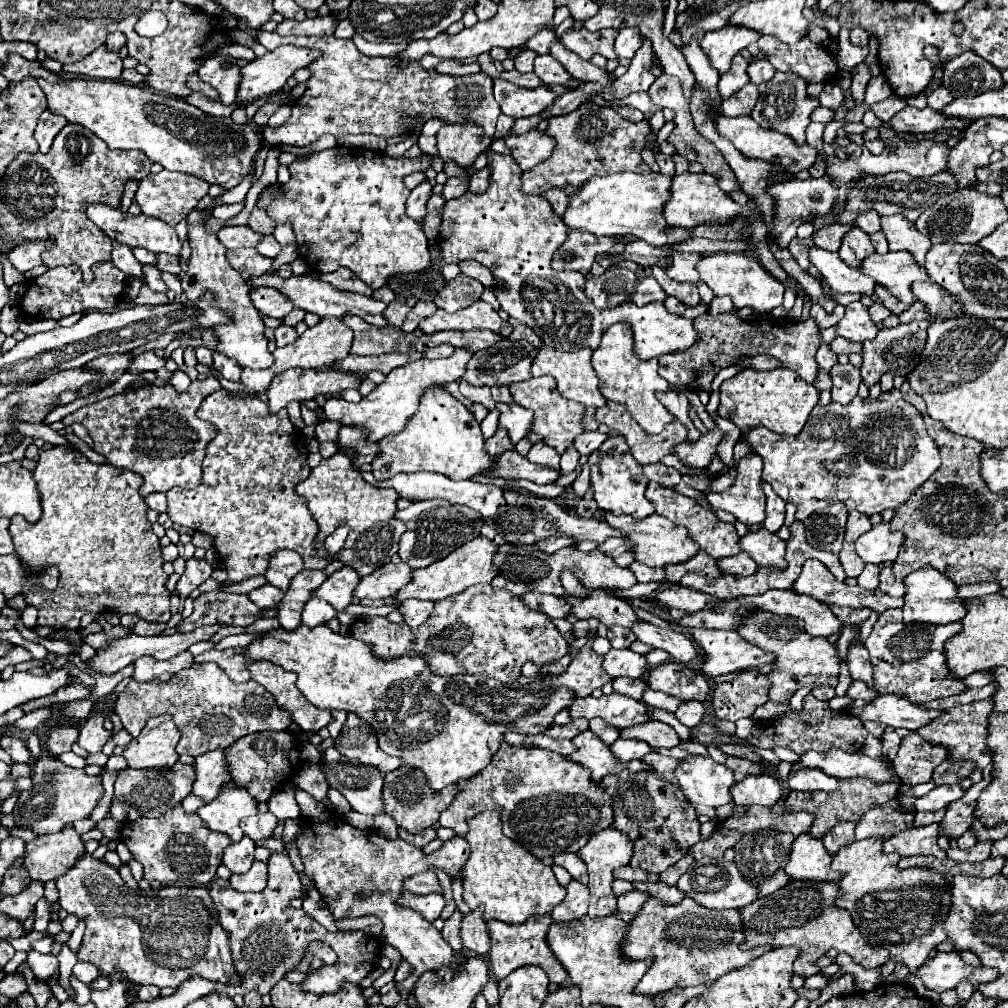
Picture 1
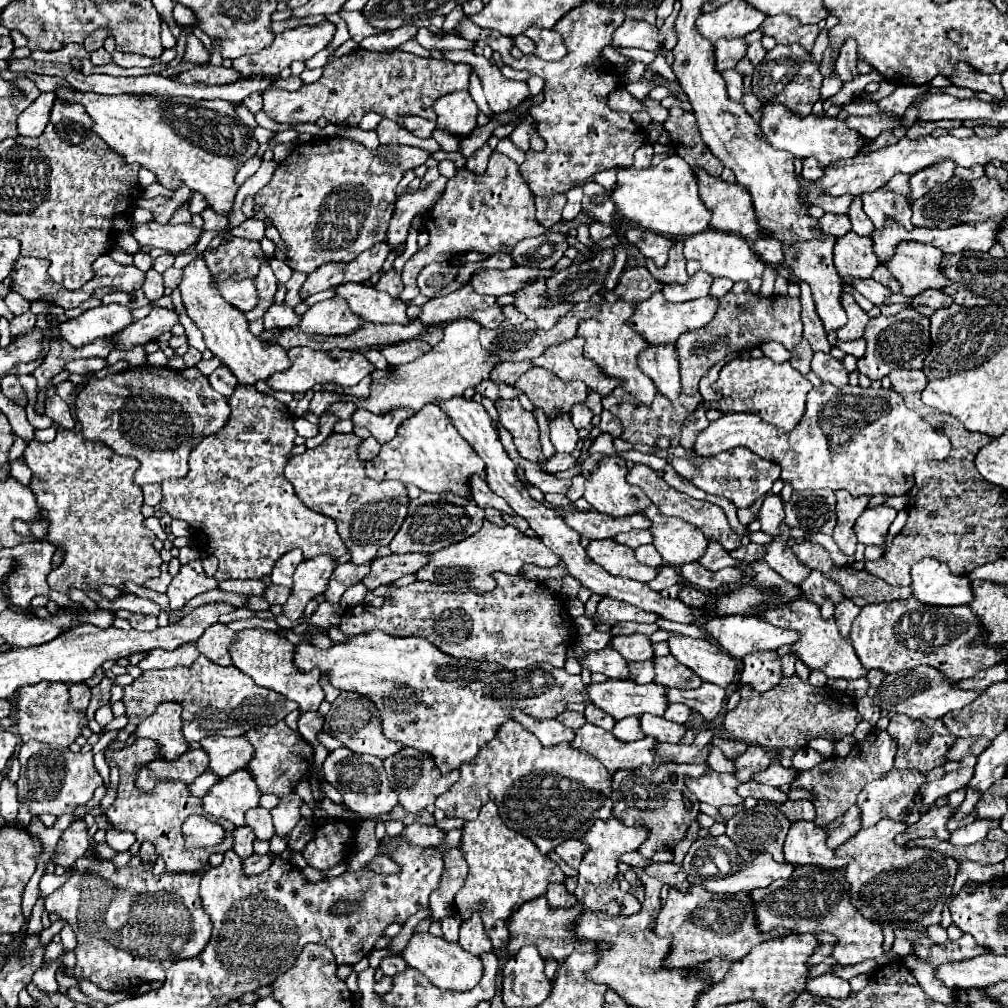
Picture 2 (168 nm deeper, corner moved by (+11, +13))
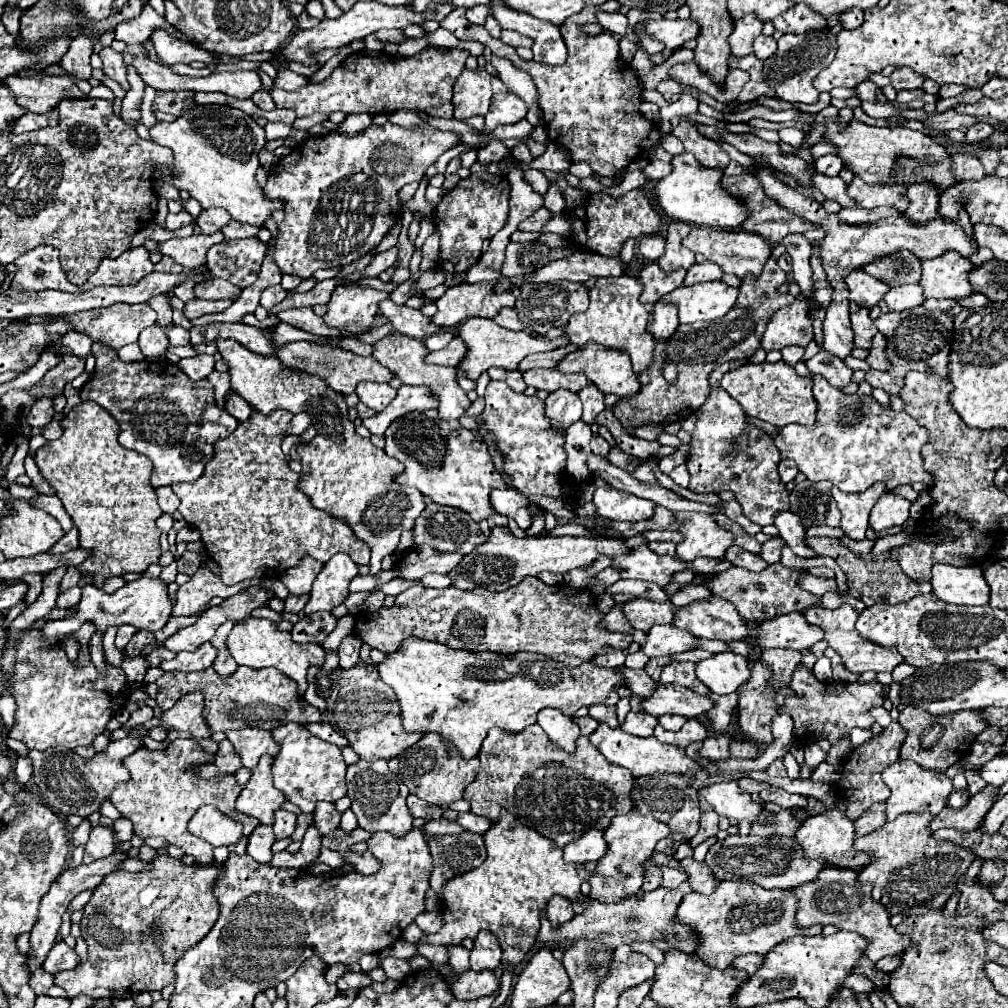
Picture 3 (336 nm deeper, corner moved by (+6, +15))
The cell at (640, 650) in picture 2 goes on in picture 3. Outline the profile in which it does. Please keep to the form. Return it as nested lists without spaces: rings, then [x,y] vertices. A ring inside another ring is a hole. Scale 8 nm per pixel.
[[[657,625],[647,633],[647,641],[645,645],[641,645],[641,653],[645,653],[647,657],[663,657],[693,647],[697,647],[697,641],[691,633],[685,633],[683,629],[671,625]]]

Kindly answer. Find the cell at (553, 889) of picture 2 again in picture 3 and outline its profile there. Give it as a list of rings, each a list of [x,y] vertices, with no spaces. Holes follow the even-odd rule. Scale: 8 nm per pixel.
[[[553,895],[547,903],[547,911],[549,911],[549,921],[553,921],[553,925],[559,925],[563,921],[569,921],[575,913],[571,907],[571,901],[561,897],[561,895]]]

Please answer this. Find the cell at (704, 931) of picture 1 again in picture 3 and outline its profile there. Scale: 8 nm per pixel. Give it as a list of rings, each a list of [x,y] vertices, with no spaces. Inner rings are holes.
[[[721,881],[711,895],[689,893],[677,907],[675,921],[689,925],[697,933],[699,957],[717,969],[725,969],[731,961],[745,953],[765,955],[773,945],[793,935],[817,935],[821,927],[797,929],[797,899],[787,889],[763,889],[749,881]]]

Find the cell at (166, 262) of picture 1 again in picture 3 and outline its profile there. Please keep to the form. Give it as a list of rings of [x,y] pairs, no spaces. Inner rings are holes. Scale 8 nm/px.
[[[163,257],[163,259],[155,265],[155,271],[165,271],[165,273],[183,273],[185,267],[177,265],[171,257]]]

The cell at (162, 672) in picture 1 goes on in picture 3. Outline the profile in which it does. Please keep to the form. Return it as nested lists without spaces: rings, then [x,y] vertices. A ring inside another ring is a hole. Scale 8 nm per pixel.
[[[203,643],[197,651],[193,653],[177,653],[171,661],[163,661],[159,667],[163,671],[183,671],[183,673],[191,673],[191,671],[203,671],[207,667],[213,665],[215,659],[215,649],[211,643]]]

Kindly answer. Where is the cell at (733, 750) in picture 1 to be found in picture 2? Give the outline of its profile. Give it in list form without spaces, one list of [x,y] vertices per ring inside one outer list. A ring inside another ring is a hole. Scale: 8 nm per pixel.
[[[714,737],[714,739],[712,739],[712,745],[720,747],[720,749],[722,749],[722,753],[724,753],[728,759],[736,759],[738,755],[742,755],[742,753],[748,749],[748,743],[744,743],[744,741],[720,739],[720,737]]]

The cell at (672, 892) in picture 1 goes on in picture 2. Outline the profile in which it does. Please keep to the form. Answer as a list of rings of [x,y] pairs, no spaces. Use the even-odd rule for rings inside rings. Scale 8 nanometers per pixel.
[[[652,863],[650,867],[646,867],[646,873],[650,873],[652,877],[660,879],[666,885],[676,887],[678,891],[688,891],[690,887],[690,881],[686,879],[682,865],[676,863]]]

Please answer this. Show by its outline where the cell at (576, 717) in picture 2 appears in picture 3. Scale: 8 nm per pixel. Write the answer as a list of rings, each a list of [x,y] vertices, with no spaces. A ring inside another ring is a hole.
[[[589,715],[587,717],[573,717],[573,721],[579,725],[579,729],[581,729],[581,735],[589,735],[589,733],[593,733],[593,729],[597,729],[597,721],[595,719],[591,719]]]

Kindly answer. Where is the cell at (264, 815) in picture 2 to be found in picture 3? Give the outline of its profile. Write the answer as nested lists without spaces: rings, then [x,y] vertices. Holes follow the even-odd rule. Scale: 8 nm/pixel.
[[[277,809],[277,811],[275,811],[275,823],[273,823],[275,839],[291,837],[291,833],[293,833],[293,829],[295,829],[295,821],[297,821],[297,815],[295,815],[295,813]]]

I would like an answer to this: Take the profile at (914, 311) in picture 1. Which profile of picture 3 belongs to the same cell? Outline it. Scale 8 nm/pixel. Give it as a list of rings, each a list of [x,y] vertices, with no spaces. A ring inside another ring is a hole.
[[[973,293],[973,295],[965,297],[965,299],[955,299],[955,301],[959,303],[959,307],[983,307],[983,305],[987,305],[985,297],[981,297],[979,293]]]

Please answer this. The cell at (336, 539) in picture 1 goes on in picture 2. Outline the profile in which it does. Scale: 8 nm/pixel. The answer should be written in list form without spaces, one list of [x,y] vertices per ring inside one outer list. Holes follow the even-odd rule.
[[[244,385],[236,387],[228,403],[232,409],[228,423],[218,433],[202,439],[202,443],[192,451],[190,471],[184,479],[168,479],[162,483],[164,499],[160,503],[162,511],[172,519],[190,523],[192,539],[202,553],[214,555],[220,561],[214,579],[262,579],[272,573],[272,567],[280,555],[296,547],[302,549],[304,559],[312,559],[324,553],[332,557],[342,557],[348,553],[338,535],[336,523],[326,515],[310,511],[296,497],[292,485],[284,477],[284,467],[290,459],[290,451],[296,439],[294,415],[288,411],[288,407],[284,413],[284,405],[274,397],[262,395],[254,387]]]

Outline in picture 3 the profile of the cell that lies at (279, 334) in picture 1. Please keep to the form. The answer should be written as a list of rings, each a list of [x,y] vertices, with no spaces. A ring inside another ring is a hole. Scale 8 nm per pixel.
[[[303,307],[303,309],[285,309],[281,313],[275,315],[279,321],[283,323],[289,323],[289,325],[295,325],[297,329],[305,329],[305,331],[313,331],[317,335],[329,335],[329,337],[335,337],[335,335],[341,335],[337,333],[337,329],[327,329],[327,325],[321,321],[319,315],[313,313],[311,307]]]

